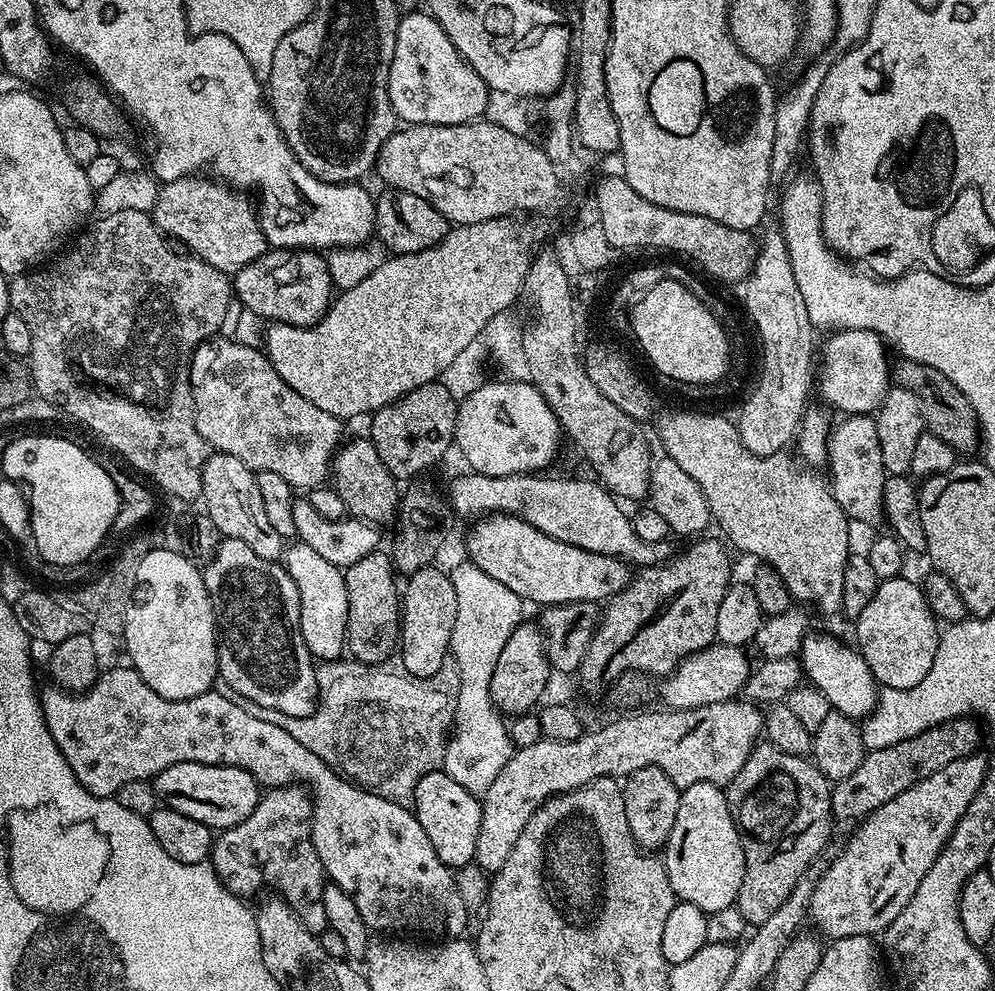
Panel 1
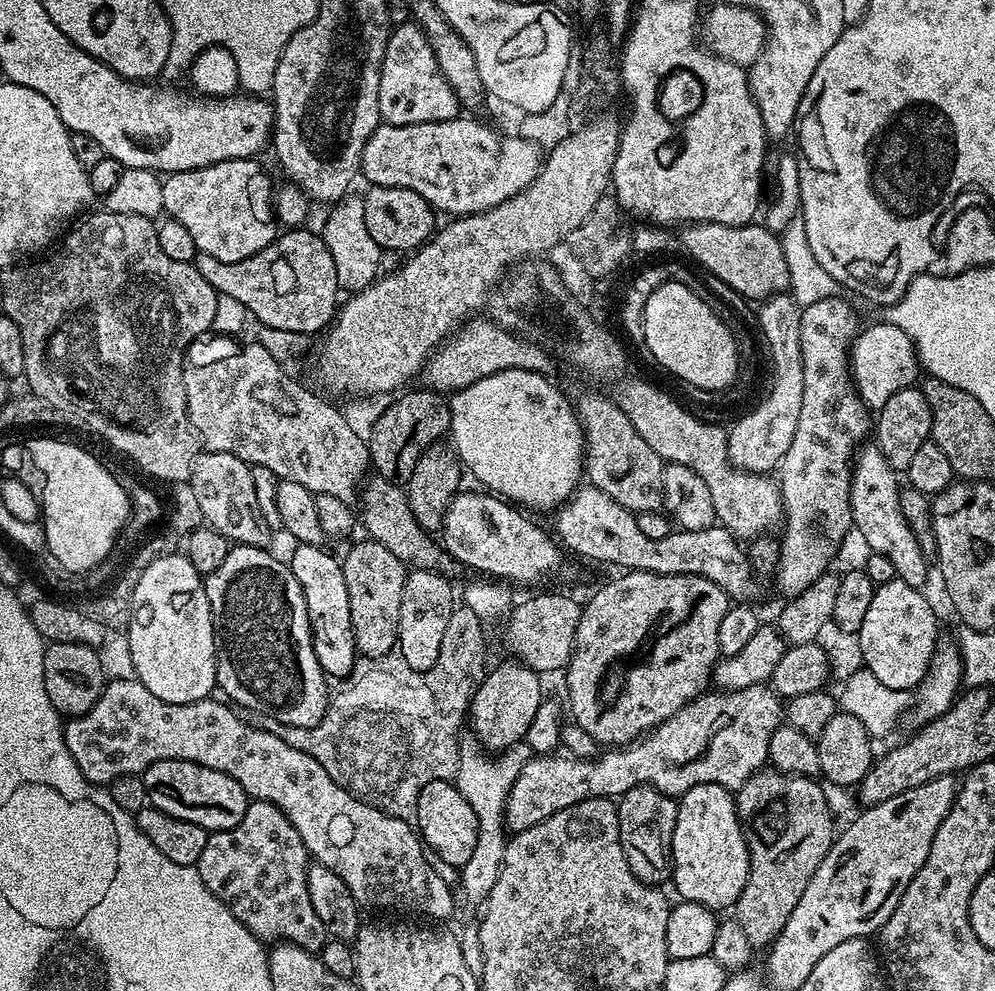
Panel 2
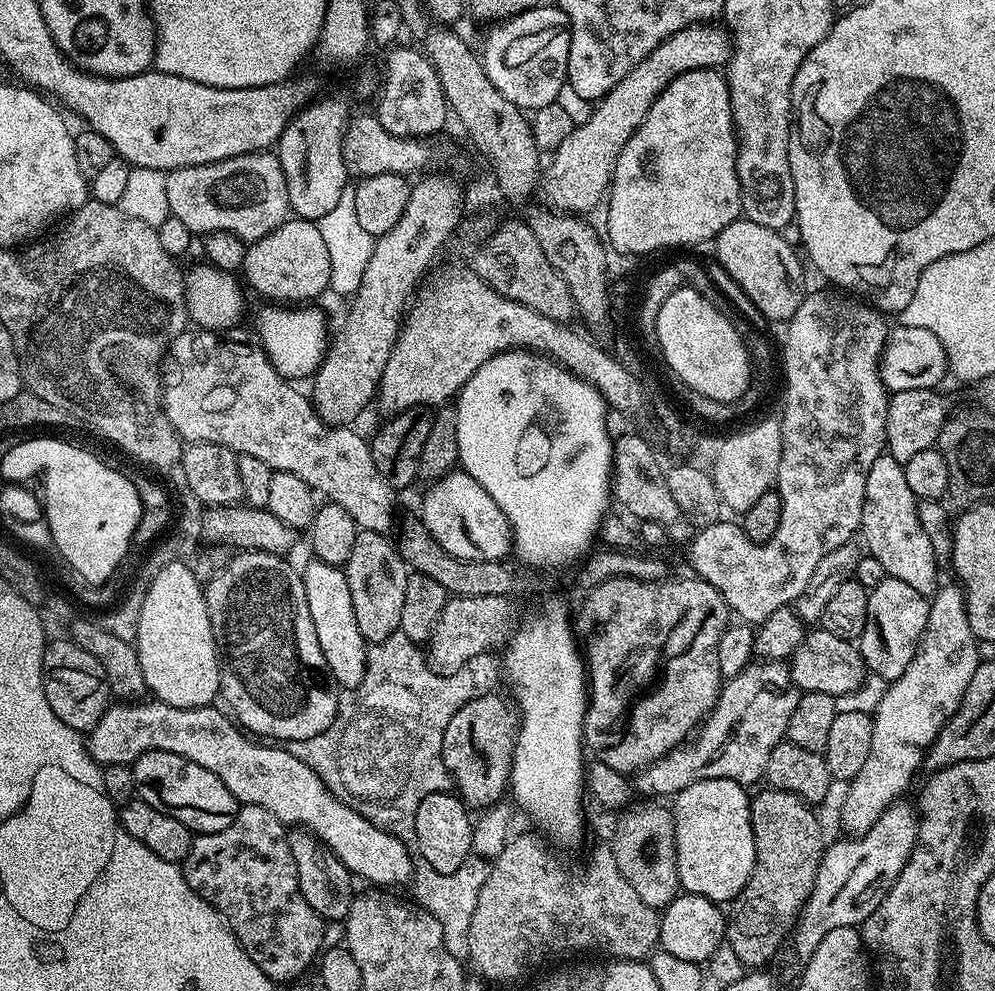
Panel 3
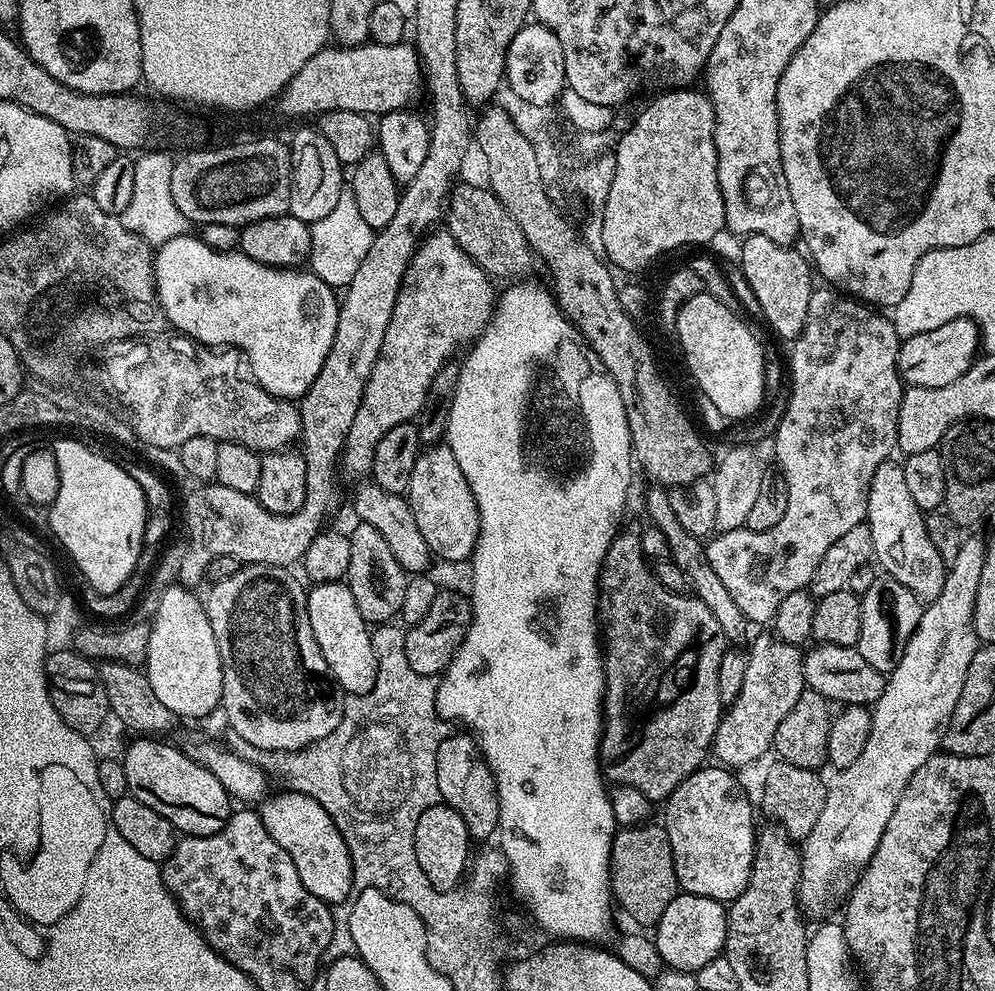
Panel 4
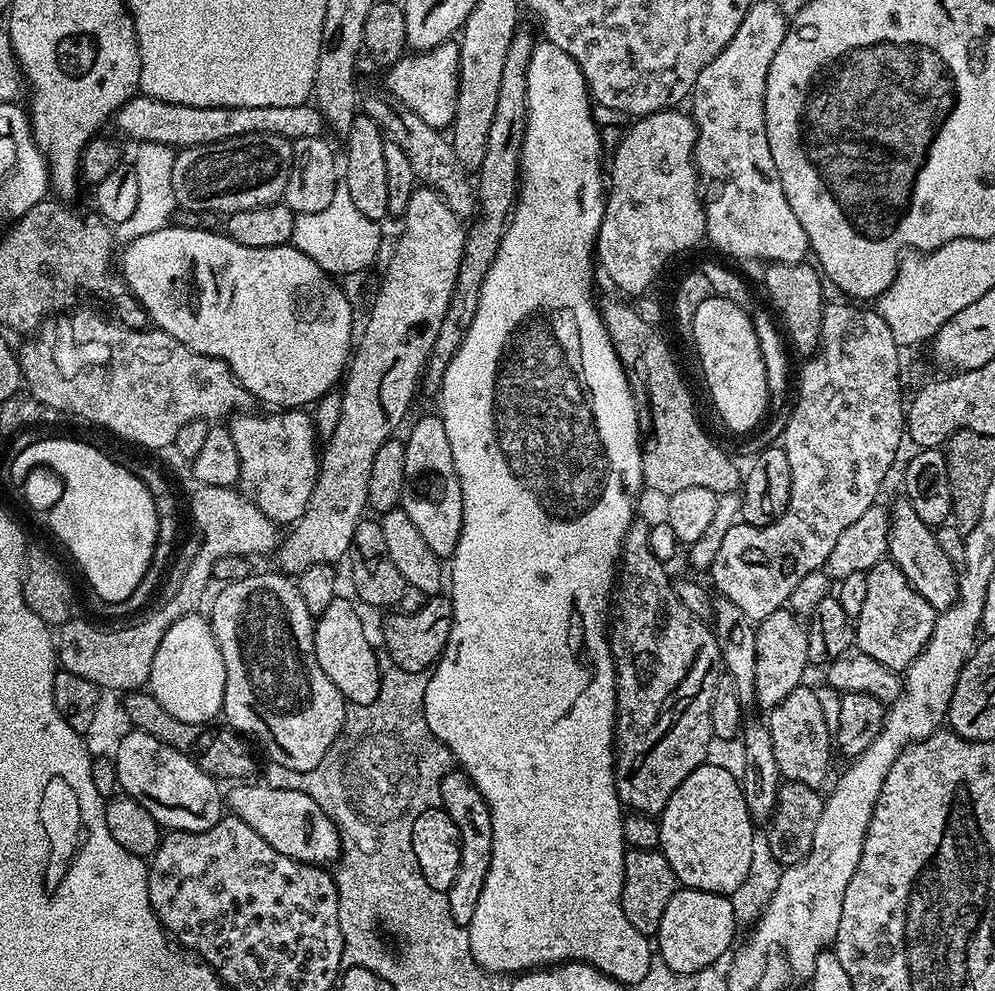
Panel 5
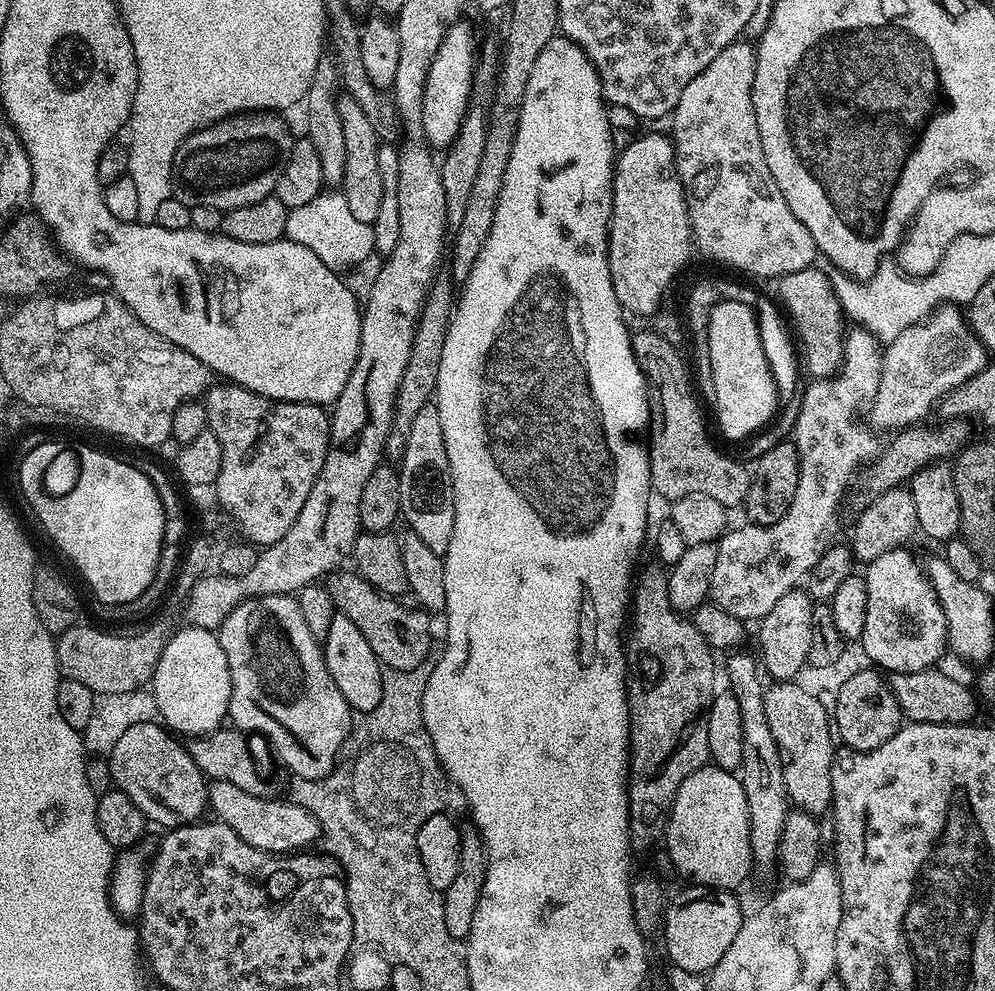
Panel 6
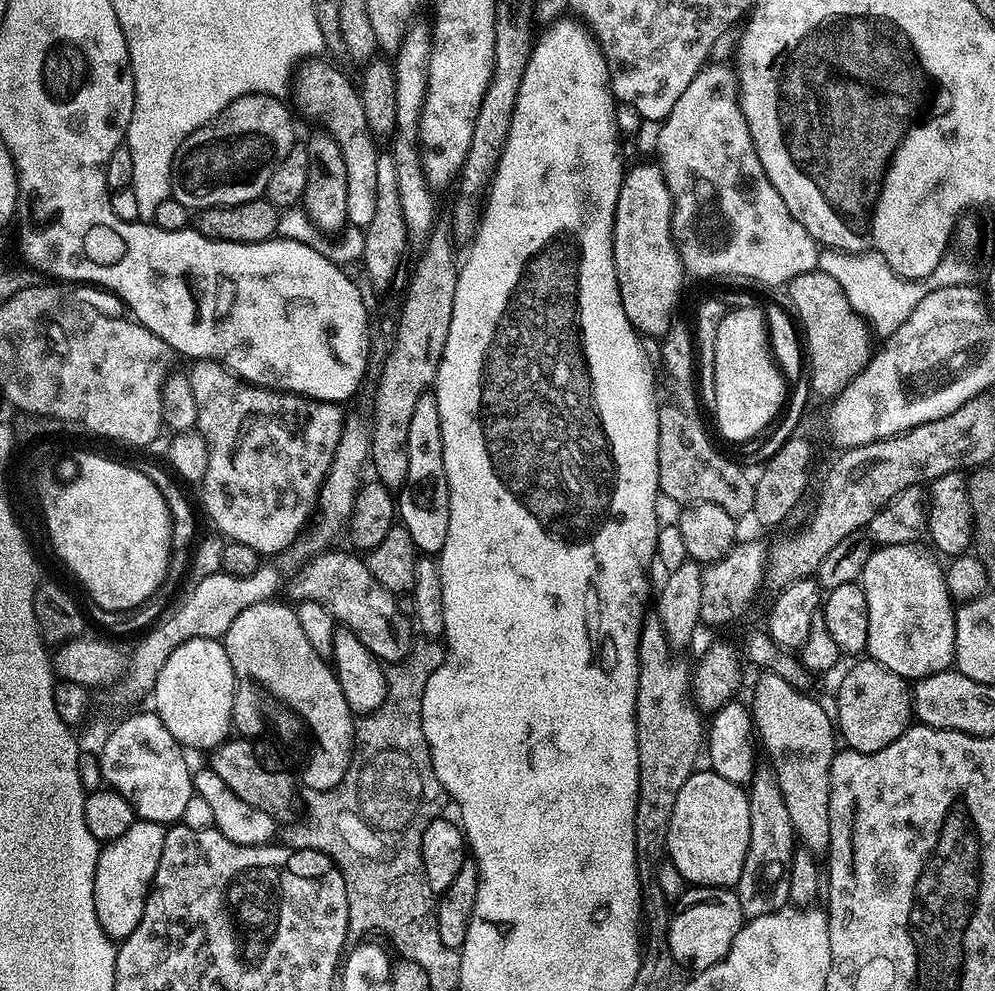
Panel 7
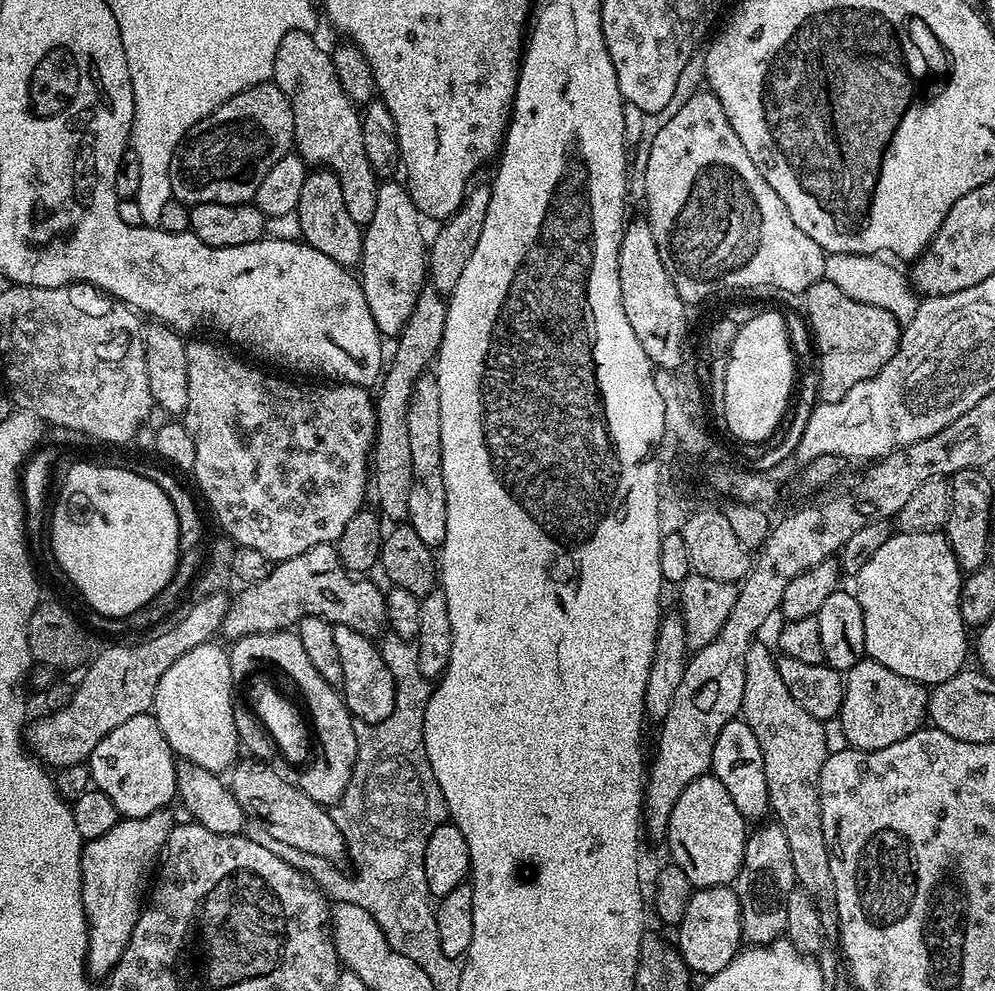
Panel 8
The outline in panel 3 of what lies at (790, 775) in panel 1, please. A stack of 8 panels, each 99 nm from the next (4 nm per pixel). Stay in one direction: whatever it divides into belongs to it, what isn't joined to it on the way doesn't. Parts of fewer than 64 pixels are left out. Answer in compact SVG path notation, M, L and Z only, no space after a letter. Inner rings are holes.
M765 787L765 792L751 797L752 829L756 843L756 861L754 870L746 882L746 886L731 901L726 912L726 942L738 958L742 958L745 966L764 966L767 960L776 956L776 951L791 937L796 926L796 919L800 917L805 902L810 898L810 890L814 890L814 878L818 866L824 857L826 839L820 829L820 820L815 816L813 805L793 792Z

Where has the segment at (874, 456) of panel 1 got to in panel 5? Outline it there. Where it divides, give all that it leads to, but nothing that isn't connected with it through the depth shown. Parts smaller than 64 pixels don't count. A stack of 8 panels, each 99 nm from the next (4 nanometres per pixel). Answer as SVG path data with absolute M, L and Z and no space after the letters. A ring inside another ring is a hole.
M900 498L896 505L890 508L892 514L892 529L888 539L888 556L893 564L897 564L902 574L930 602L937 613L944 612L955 604L960 596L960 577L958 569L942 554L942 546L938 546L935 531L914 514L914 506L906 498Z

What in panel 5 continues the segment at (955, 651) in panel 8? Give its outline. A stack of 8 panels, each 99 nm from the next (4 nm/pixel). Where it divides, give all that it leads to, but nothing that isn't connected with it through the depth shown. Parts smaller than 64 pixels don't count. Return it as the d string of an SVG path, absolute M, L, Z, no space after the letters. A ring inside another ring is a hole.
M885 558L871 568L866 578L866 602L862 614L854 620L854 644L863 655L882 662L882 666L893 670L906 670L920 657L938 615L935 608L910 586L897 564Z

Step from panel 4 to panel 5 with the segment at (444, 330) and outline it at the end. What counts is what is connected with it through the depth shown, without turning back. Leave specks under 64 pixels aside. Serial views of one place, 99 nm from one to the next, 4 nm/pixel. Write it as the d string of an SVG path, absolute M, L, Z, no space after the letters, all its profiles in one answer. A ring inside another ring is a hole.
M417 186L413 188L408 204L404 207L402 219L404 229L384 268L384 281L372 300L372 313L364 324L364 333L361 336L359 333L358 343L342 380L342 414L338 418L338 426L334 426L334 434L327 437L325 444L328 445L325 448L323 445L310 502L302 518L298 518L295 525L287 529L288 537L285 535L279 541L279 547L274 552L275 567L289 578L299 577L300 573L319 564L339 565L339 560L341 563L347 557L354 530L360 525L368 508L366 482L370 482L370 466L374 463L374 454L378 454L382 445L393 439L395 432L392 431L403 422L412 404L412 395L418 392L428 355L432 352L438 330L442 326L442 318L446 318L446 310L450 306L466 235L461 217L452 213L450 206L446 206L443 196L435 188Z

